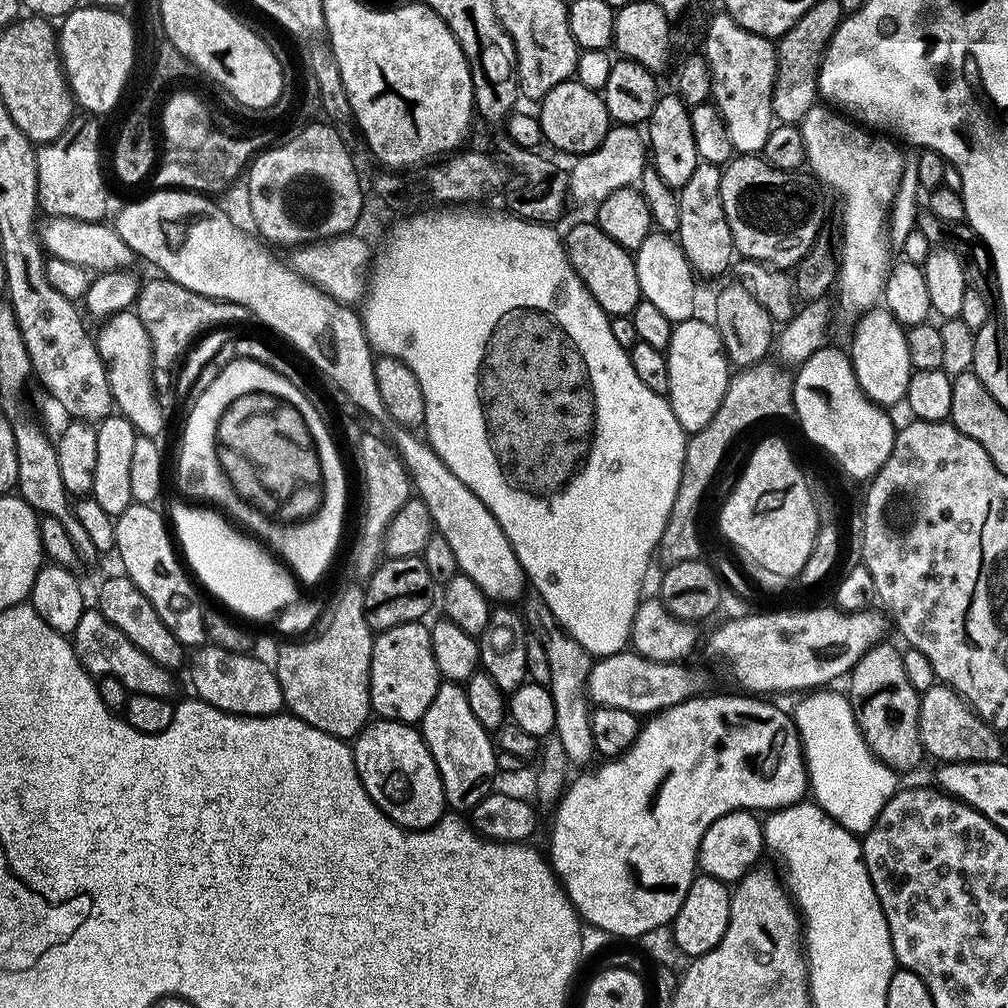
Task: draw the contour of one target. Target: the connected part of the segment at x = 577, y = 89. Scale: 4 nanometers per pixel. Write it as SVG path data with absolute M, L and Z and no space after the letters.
M578 79L558 82L558 86L554 86L554 90L550 90L544 95L544 99L539 101L538 108L544 140L552 143L560 152L569 152L572 158L593 151L607 136L610 121L603 95L582 86Z

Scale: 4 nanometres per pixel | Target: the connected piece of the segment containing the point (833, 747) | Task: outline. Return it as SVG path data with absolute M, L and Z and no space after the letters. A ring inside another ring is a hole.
M816 690L805 695L794 711L796 733L800 736L800 746L804 750L804 765L808 767L808 787L810 796L820 809L841 827L853 834L869 832L886 806L886 802L898 790L897 773L881 760L873 756L868 743L860 734L856 715L852 713L852 702L843 691Z

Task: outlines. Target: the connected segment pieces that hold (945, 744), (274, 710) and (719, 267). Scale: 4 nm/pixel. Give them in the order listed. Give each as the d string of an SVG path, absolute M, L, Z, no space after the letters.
M937 682L920 697L920 741L924 744L925 753L933 756L936 762L948 762L953 758L965 760L999 761L1000 740L997 729L991 728L987 722L970 707L953 688Z
M204 646L195 653L192 660L192 688L197 697L223 712L234 716L275 716L285 707L283 688L275 671L259 660L256 654L232 653L230 650L215 646Z
M697 163L690 182L678 190L680 209L675 233L678 243L697 273L709 272L712 276L727 273L734 260L734 238L730 234L730 222L726 222L726 210L722 210L720 174L721 169L715 164Z

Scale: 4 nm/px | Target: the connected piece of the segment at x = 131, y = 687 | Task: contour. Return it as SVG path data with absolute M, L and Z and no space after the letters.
M95 606L85 607L82 618L78 618L78 626L70 633L72 649L78 654L82 666L93 677L113 676L124 681L129 693L145 692L146 694L168 694L172 688L172 680L165 669L160 668L142 650L138 650L128 639L100 613Z

